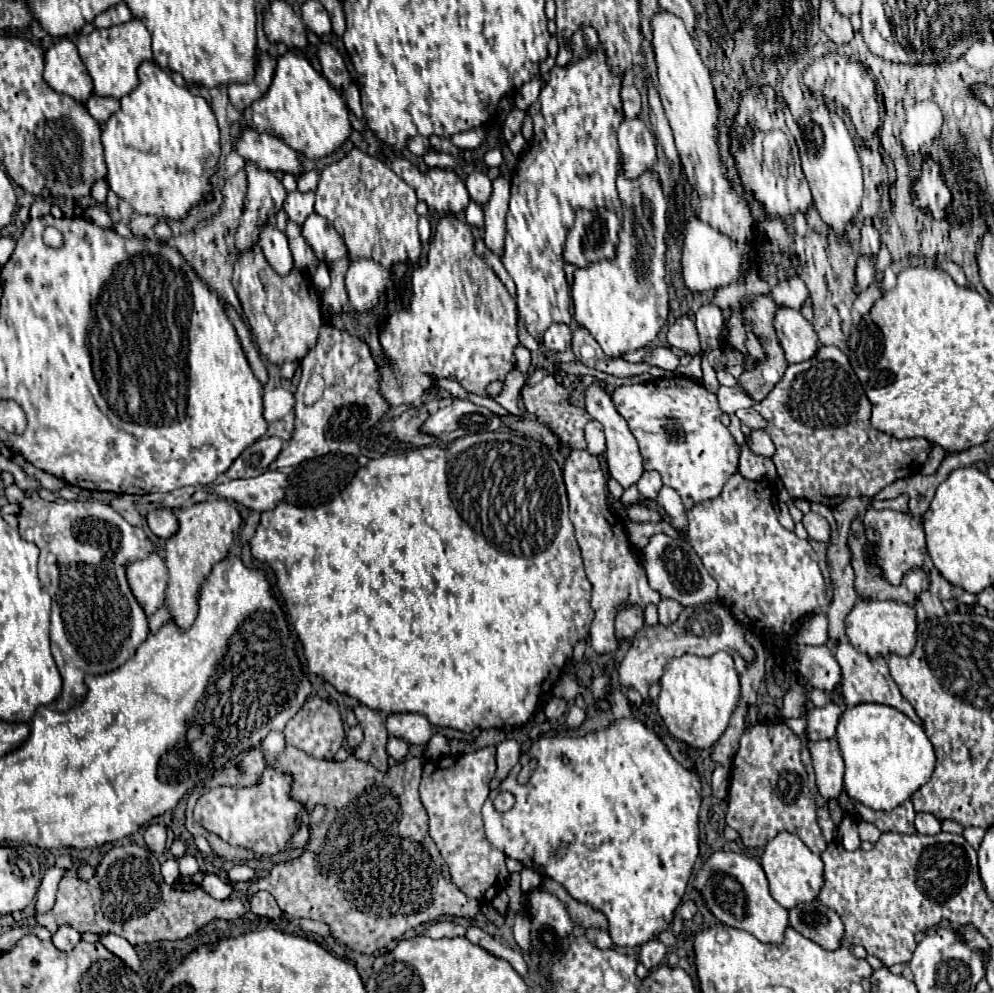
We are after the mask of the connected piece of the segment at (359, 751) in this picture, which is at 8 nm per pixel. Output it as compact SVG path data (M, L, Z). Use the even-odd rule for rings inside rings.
M364 704L354 708L354 714L364 728L364 742L354 750L358 760L370 762L380 772L388 770L388 754L386 754L386 740L388 732L384 726L384 716L378 710L372 710Z

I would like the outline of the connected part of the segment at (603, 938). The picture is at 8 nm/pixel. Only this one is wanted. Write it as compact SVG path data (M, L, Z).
M589 928L586 930L586 936L594 936L594 938L590 938L590 944L596 944L598 948L608 948L608 950L614 948L614 942L612 942L612 938L610 938L608 932L602 932L600 929Z

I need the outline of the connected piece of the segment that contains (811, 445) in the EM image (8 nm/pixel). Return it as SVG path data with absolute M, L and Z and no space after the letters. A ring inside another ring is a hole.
M820 346L814 358L790 364L784 378L752 408L768 422L764 432L776 446L772 462L788 494L830 508L850 496L878 494L888 484L912 476L930 454L930 442L924 438L896 440L870 426L870 400L848 356L836 346Z

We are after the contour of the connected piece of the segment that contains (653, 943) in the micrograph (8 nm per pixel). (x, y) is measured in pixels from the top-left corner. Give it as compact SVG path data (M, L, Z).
M650 940L640 946L640 962L648 970L656 968L664 960L664 956L666 956L666 946L660 940Z

